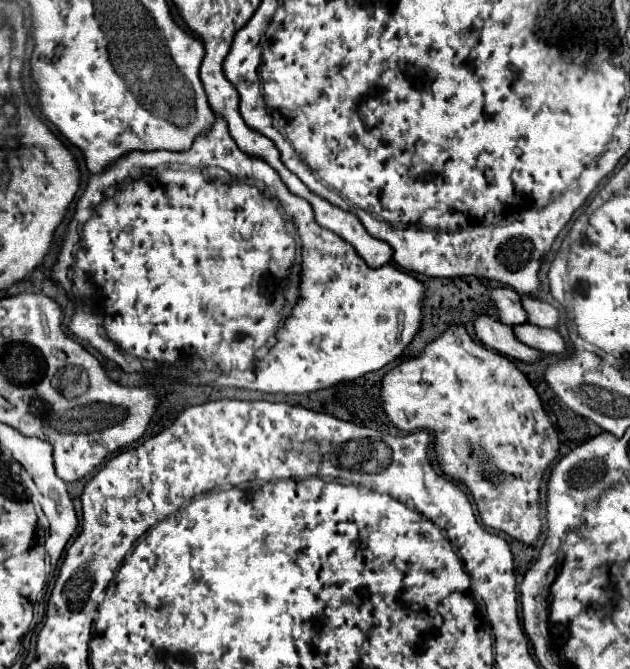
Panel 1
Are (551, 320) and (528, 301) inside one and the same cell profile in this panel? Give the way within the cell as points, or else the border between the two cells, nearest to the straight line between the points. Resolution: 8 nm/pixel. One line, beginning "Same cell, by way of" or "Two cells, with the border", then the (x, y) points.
Same cell, by way of (538, 315)

